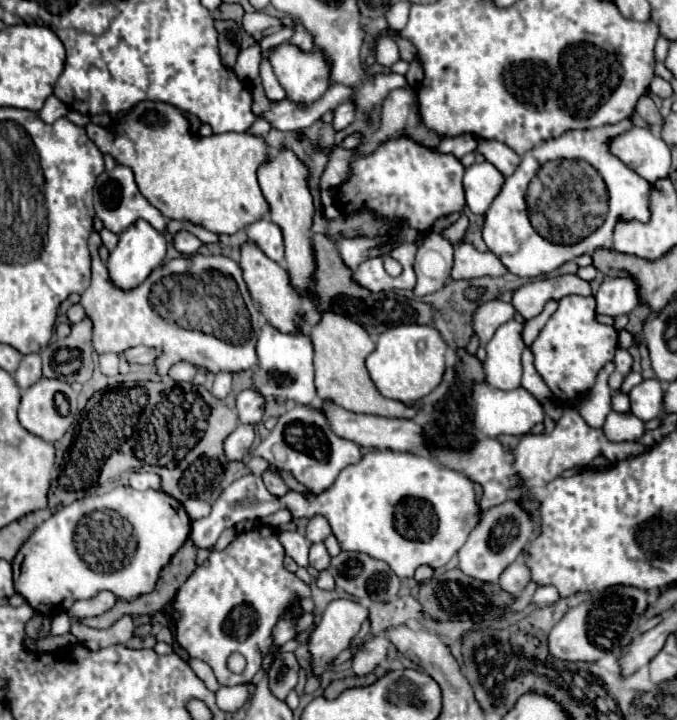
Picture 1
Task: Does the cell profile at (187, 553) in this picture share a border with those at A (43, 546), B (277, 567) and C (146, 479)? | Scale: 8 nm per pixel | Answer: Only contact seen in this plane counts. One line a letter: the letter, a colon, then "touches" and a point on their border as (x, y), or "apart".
A: touches (159, 576)
B: touches (182, 585)
C: apart

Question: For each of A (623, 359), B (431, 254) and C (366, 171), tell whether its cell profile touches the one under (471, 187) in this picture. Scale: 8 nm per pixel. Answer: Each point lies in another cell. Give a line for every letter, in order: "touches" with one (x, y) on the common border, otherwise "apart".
A: apart
B: apart
C: touches (463, 188)

